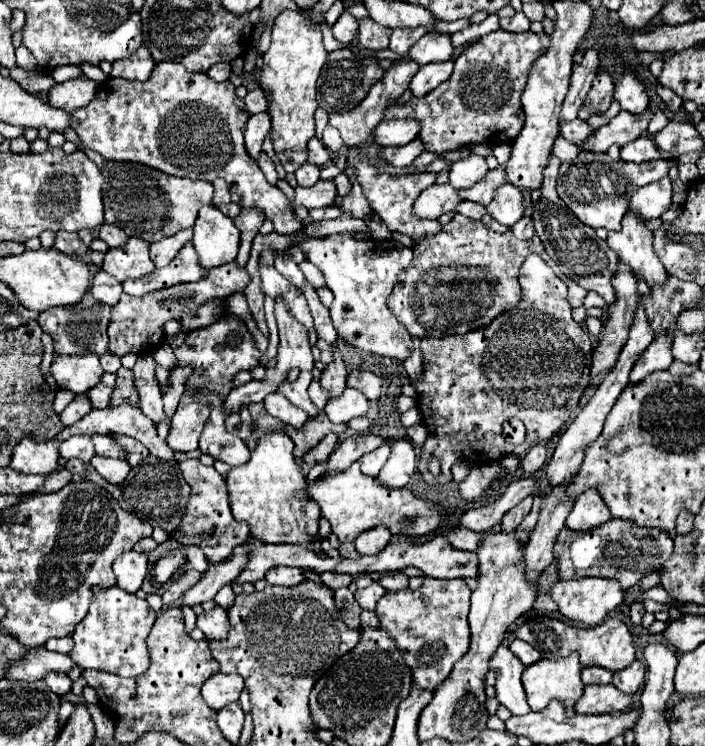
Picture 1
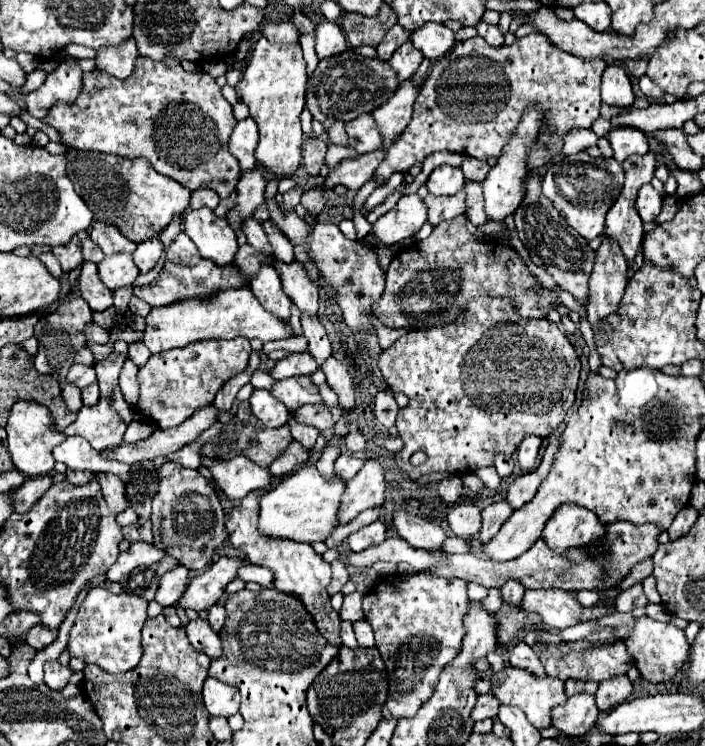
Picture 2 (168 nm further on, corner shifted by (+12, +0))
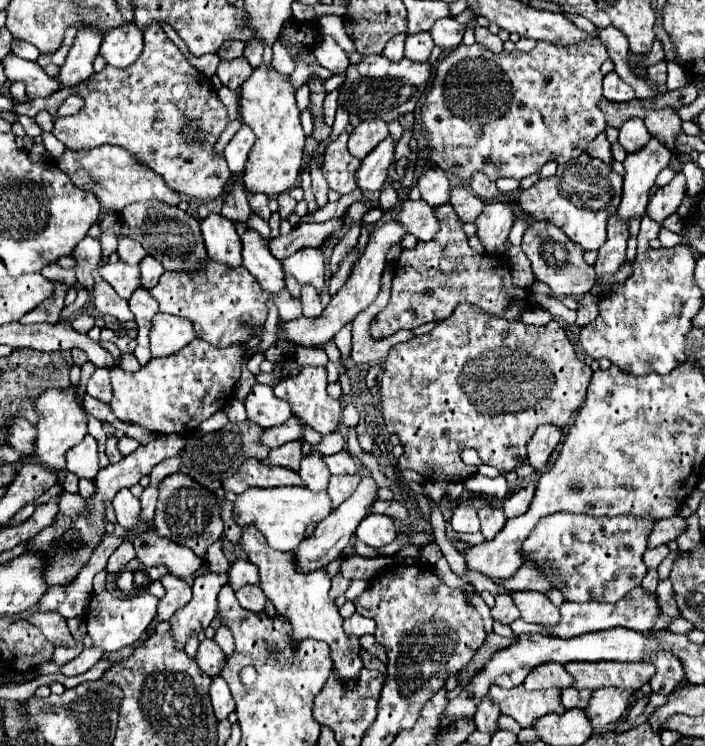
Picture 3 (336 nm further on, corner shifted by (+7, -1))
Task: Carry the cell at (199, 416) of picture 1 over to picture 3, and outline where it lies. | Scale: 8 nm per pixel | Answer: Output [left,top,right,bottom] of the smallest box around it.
[111,339,247,437]

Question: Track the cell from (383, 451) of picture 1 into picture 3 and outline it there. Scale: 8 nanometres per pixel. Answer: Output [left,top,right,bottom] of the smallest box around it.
[325,451,357,475]

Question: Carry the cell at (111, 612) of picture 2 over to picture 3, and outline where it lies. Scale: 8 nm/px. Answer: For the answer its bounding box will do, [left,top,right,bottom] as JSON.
[85,591,159,653]

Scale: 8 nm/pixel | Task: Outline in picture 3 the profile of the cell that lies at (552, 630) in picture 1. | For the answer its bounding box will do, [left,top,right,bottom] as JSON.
[565,661,653,691]

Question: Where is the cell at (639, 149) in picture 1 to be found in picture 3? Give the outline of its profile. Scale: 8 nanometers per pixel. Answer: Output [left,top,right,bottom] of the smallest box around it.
[619,117,651,153]

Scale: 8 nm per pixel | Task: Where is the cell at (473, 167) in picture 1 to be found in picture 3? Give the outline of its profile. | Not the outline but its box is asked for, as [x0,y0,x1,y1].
[417,169,451,207]

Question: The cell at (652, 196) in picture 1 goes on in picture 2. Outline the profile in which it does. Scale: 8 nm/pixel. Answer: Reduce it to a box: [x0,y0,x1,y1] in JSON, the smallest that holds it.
[636,184,664,222]

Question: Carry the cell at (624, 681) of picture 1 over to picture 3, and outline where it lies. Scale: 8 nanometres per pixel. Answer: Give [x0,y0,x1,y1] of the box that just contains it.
[587,687,633,729]

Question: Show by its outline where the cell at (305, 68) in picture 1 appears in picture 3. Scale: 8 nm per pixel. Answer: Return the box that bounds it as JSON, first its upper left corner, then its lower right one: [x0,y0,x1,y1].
[241,65,305,195]

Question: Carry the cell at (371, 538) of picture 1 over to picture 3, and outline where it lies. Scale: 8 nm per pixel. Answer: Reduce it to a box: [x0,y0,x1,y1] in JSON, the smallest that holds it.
[355,513,397,549]

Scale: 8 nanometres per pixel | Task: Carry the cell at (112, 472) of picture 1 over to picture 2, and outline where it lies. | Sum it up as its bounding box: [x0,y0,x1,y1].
[96,472,130,514]

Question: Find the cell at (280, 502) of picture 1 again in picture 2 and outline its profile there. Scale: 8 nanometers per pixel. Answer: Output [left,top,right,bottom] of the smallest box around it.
[226,490,342,646]

